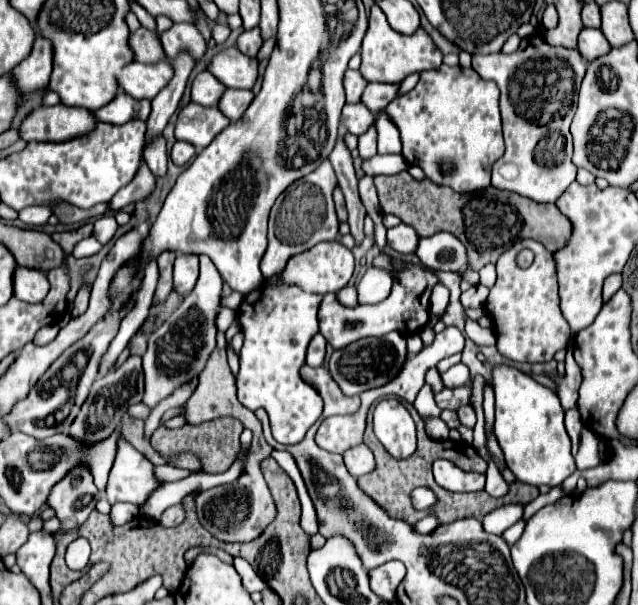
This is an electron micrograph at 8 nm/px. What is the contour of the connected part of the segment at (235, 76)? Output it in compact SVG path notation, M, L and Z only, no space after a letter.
M236 47L218 53L208 69L232 89L252 89L258 79L258 59L244 55Z

